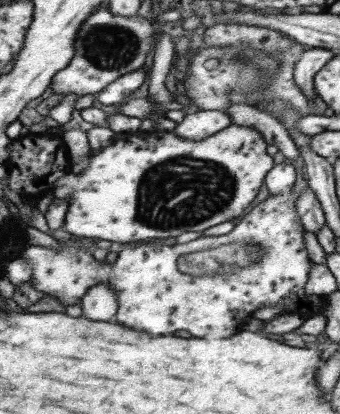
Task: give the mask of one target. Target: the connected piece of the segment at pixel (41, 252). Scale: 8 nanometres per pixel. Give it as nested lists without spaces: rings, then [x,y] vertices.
[[[267,195],[255,207],[241,216],[233,229],[225,235],[199,236],[188,243],[155,245],[143,243],[139,247],[123,249],[114,263],[96,262],[88,251],[81,248],[59,247],[54,251],[45,247],[26,245],[21,252],[30,267],[30,284],[33,289],[58,299],[66,307],[79,303],[81,296],[98,283],[107,284],[115,294],[117,309],[113,316],[115,323],[137,327],[141,331],[155,331],[153,335],[171,335],[173,331],[189,331],[193,337],[229,337],[242,329],[244,322],[251,318],[254,309],[275,307],[283,303],[283,314],[307,316],[319,314],[324,299],[307,296],[304,285],[308,278],[311,260],[307,257],[303,243],[304,229],[295,211],[295,195]]]

